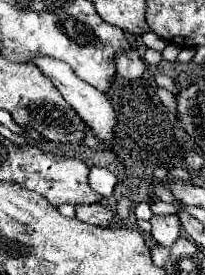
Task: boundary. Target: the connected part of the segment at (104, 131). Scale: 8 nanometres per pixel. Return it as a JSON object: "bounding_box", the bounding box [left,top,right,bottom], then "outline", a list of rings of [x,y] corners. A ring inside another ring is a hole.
{"bounding_box":[30,58,116,150],"outline":[[[30,58],[30,62],[34,66],[38,66],[42,70],[42,74],[46,74],[46,78],[50,78],[50,82],[56,86],[56,90],[62,94],[62,98],[94,128],[94,132],[98,134],[98,138],[102,140],[102,144],[106,146],[106,150],[110,150],[112,144],[112,130],[116,126],[116,114],[108,102],[108,98],[100,92],[94,90],[94,86],[90,86],[88,82],[82,82],[74,70],[70,70],[70,66],[66,66],[66,62],[58,62],[56,58]]]}

